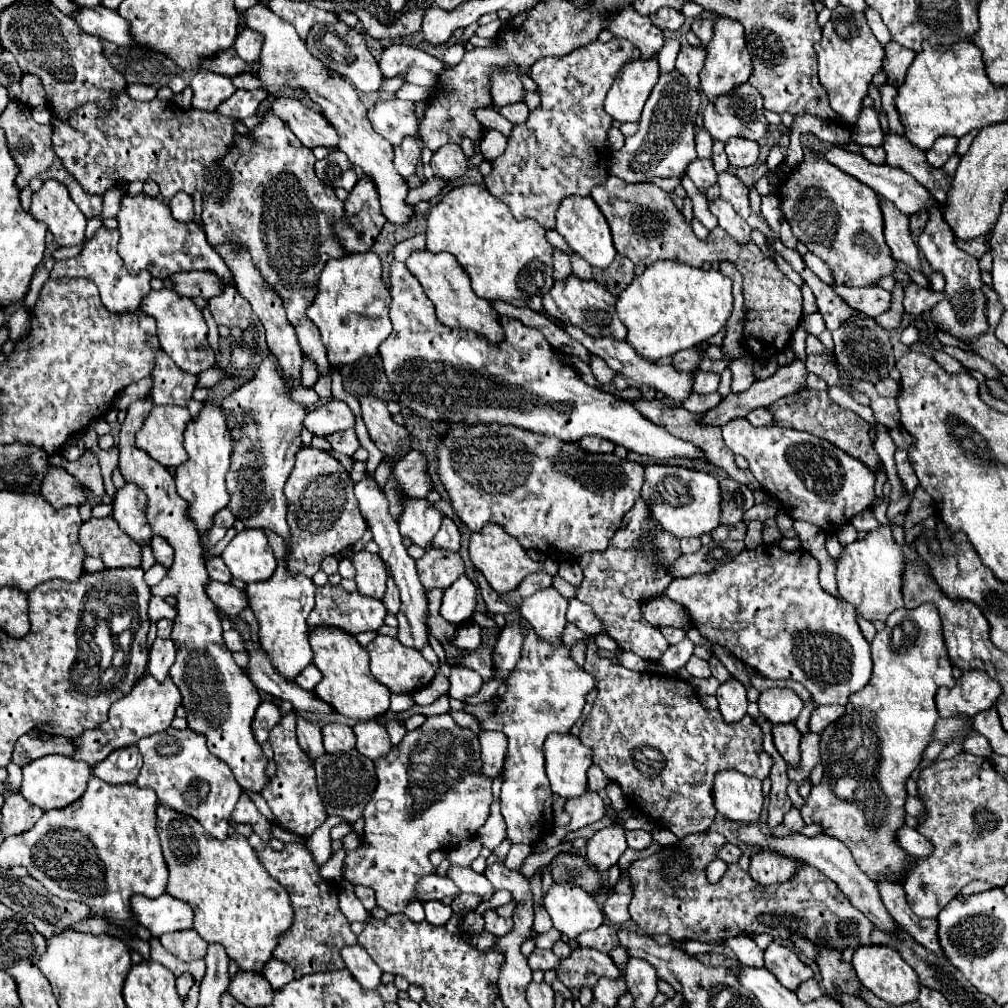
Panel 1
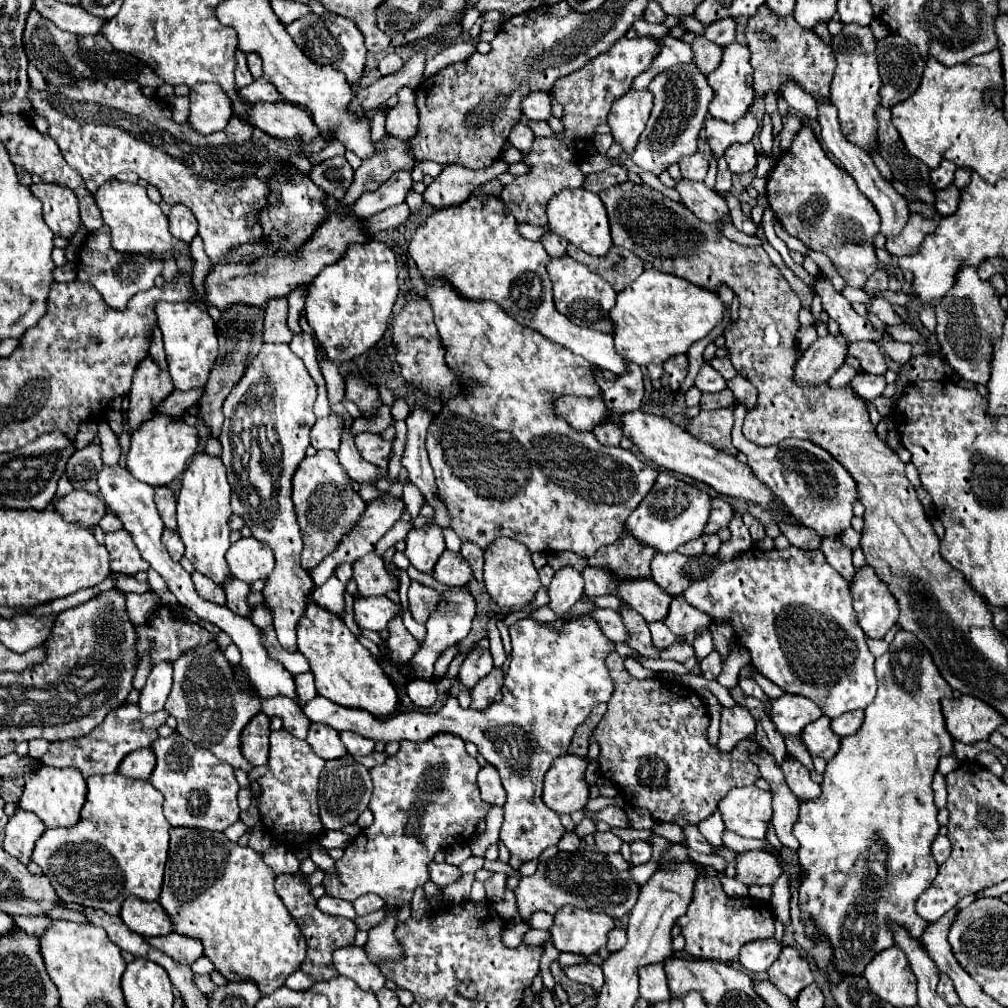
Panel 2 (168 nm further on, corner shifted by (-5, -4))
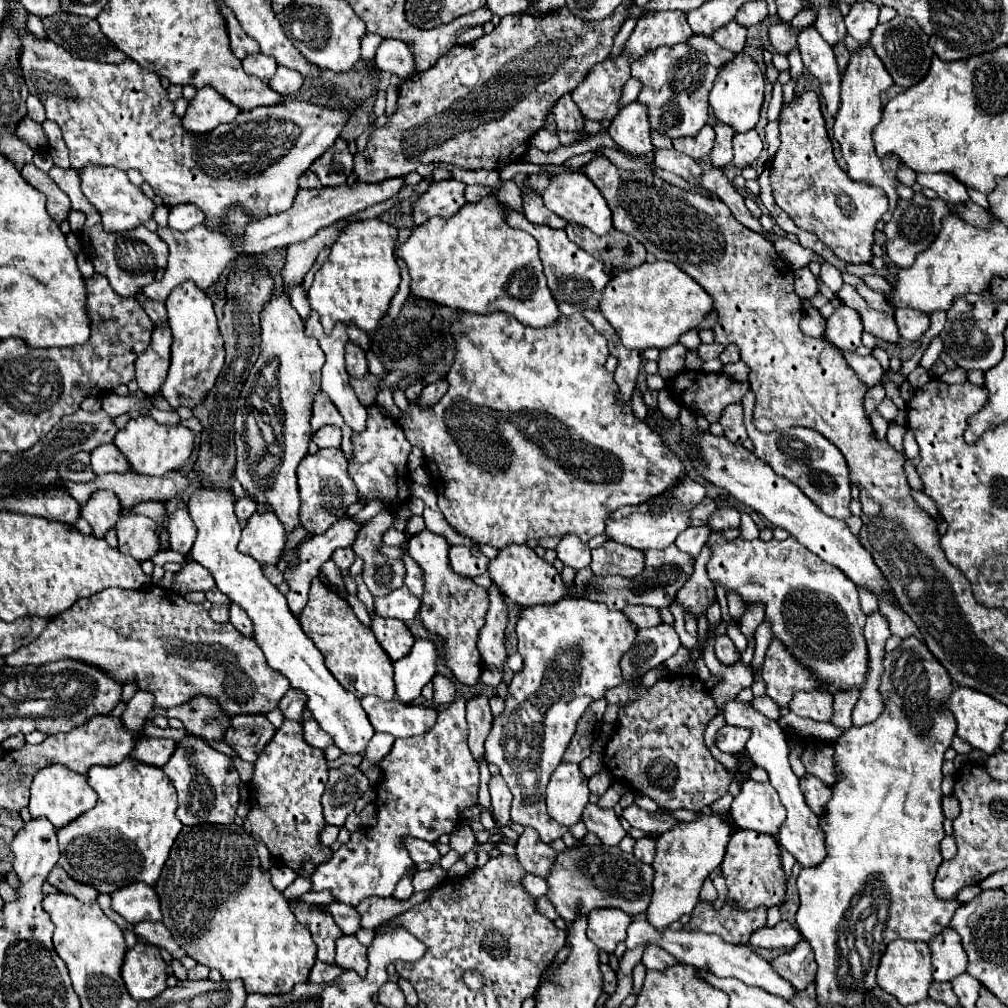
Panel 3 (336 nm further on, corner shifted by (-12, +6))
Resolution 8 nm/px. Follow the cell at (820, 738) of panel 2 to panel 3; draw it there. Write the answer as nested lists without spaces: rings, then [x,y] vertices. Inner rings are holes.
[[[837,693],[835,695],[835,703],[833,703],[833,717],[831,717],[831,723],[839,729],[849,729],[853,727],[851,723],[851,709],[855,707],[857,703],[857,697],[859,693]]]

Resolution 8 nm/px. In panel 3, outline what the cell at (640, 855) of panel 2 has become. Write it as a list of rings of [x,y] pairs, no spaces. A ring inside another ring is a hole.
[[[643,837],[635,843],[635,857],[639,857],[639,861],[643,863],[653,863],[655,857],[655,839],[651,837]]]

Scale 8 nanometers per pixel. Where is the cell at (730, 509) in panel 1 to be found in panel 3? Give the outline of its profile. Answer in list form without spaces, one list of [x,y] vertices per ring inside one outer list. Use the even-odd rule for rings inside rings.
[[[707,497],[703,499],[695,509],[693,509],[693,515],[691,515],[691,525],[699,527],[699,525],[707,525],[709,517],[719,509],[717,501],[713,497]]]

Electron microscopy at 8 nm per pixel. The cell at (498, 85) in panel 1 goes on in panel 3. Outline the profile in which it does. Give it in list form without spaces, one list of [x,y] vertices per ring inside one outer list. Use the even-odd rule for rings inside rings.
[[[569,93],[557,99],[557,103],[551,109],[551,115],[555,117],[559,131],[581,131],[583,129],[583,115],[579,113],[579,107],[571,101]]]

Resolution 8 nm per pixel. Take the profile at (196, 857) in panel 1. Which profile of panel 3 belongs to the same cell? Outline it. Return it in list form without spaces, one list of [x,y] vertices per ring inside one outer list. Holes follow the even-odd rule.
[[[237,823],[197,827],[183,827],[169,859],[163,867],[155,891],[161,899],[163,925],[171,929],[173,937],[183,945],[189,957],[209,969],[219,969],[225,981],[243,979],[247,993],[277,995],[289,993],[295,983],[305,983],[311,965],[315,965],[317,945],[307,927],[303,927],[289,909],[289,901],[271,885],[271,875],[259,863],[255,845],[245,829]]]

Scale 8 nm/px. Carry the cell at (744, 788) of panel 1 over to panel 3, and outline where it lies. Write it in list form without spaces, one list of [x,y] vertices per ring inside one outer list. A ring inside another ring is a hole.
[[[749,779],[741,785],[741,791],[733,799],[729,813],[731,813],[733,823],[739,829],[751,829],[751,831],[773,835],[773,837],[779,833],[779,827],[785,821],[785,807],[781,805],[781,799],[779,799],[777,791],[773,789],[773,785],[771,783],[757,783],[753,779]]]

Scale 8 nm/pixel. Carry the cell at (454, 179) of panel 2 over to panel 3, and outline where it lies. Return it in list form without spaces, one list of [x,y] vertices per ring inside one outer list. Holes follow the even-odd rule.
[[[457,179],[433,181],[429,189],[417,199],[413,207],[413,219],[417,225],[425,223],[429,217],[455,215],[465,203],[465,183]]]

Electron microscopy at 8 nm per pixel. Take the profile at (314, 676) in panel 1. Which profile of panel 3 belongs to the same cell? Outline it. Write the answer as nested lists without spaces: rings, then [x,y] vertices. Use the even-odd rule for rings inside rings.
[[[289,689],[287,695],[279,701],[279,709],[283,711],[283,715],[293,721],[301,721],[305,707],[307,707],[307,695],[299,689]]]

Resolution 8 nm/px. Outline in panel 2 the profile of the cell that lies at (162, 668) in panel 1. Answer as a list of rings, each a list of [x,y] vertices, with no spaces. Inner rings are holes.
[[[160,663],[152,669],[144,689],[140,691],[140,699],[138,699],[140,711],[144,713],[160,711],[168,699],[170,689],[172,689],[172,665]]]

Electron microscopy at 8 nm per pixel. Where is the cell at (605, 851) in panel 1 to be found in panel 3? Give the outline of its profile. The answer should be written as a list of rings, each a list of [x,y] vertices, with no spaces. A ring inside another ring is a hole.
[[[589,803],[583,809],[583,821],[587,829],[593,831],[605,845],[619,845],[619,841],[627,835],[613,809],[599,809],[597,805]]]

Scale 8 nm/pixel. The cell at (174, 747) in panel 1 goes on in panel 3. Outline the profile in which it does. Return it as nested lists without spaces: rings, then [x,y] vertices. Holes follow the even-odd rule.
[[[187,733],[175,747],[171,759],[163,767],[179,795],[177,819],[183,825],[199,823],[233,823],[239,807],[239,773],[225,753],[213,749],[203,739]]]

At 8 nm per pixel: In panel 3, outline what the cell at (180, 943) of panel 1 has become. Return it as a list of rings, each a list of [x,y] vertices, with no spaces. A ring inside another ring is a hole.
[[[153,921],[137,923],[137,925],[135,925],[135,933],[141,935],[147,943],[167,949],[175,959],[183,959],[183,957],[187,955],[187,953],[185,953],[185,951],[175,943],[171,931],[169,931],[163,923],[153,923]]]

